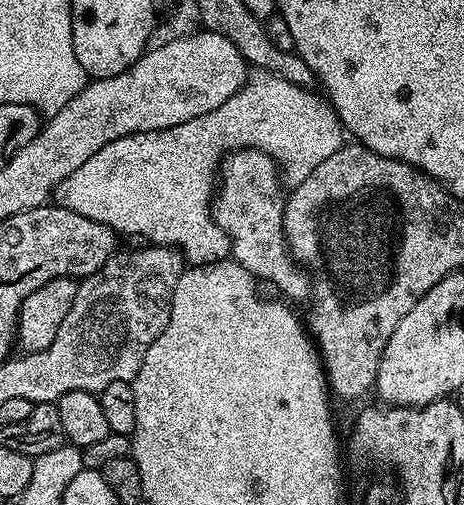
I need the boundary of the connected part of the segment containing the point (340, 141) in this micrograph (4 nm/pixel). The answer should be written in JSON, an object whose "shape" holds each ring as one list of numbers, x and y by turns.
{"shape":[[251,73,236,96,196,120,188,120,167,130,129,134,112,144,104,144,94,159,84,160,72,176,59,184,57,205,67,206,72,212,80,212,80,216,88,216,88,220,96,220,112,228,115,235,135,234,155,246,173,246,190,266,227,261,231,257,230,238,214,225,212,213,216,175,222,159,236,150,259,150,277,162,281,177,287,183,303,182,312,168,324,164,332,152,344,145,344,127,338,113,321,93,314,92,275,74]]}

